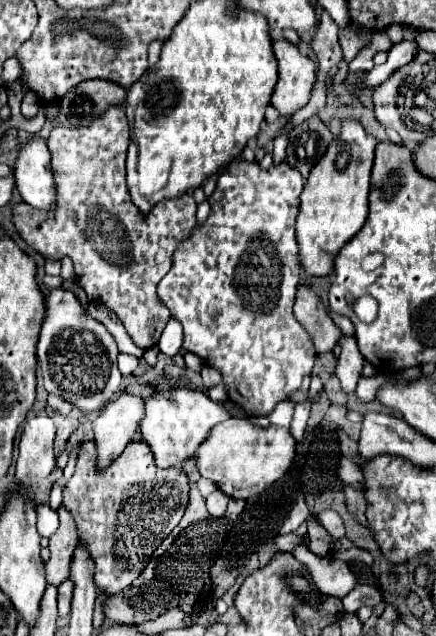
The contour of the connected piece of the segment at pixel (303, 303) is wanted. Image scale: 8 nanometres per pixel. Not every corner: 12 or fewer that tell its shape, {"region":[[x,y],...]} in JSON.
{"region":[[298,285],[294,315],[318,355],[342,337],[322,301]]}

